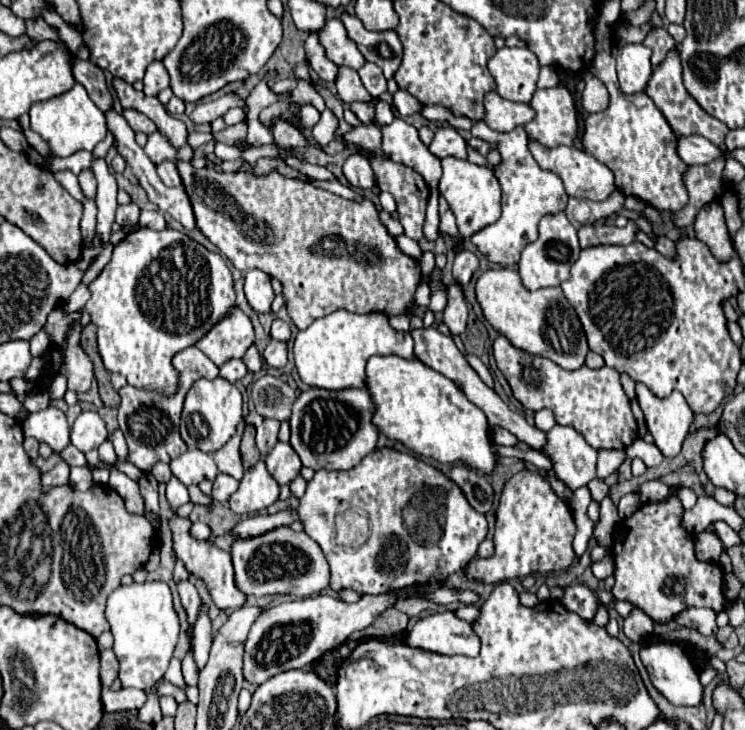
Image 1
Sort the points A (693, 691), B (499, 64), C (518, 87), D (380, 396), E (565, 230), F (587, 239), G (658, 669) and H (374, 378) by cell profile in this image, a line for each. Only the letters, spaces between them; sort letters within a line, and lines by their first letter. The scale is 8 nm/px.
A G
B C
D H
E
F

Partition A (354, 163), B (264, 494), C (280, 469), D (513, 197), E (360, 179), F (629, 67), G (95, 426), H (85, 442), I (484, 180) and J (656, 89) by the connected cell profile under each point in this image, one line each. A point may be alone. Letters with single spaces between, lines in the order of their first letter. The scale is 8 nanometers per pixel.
A E
B
C
D
F
G H
I
J

